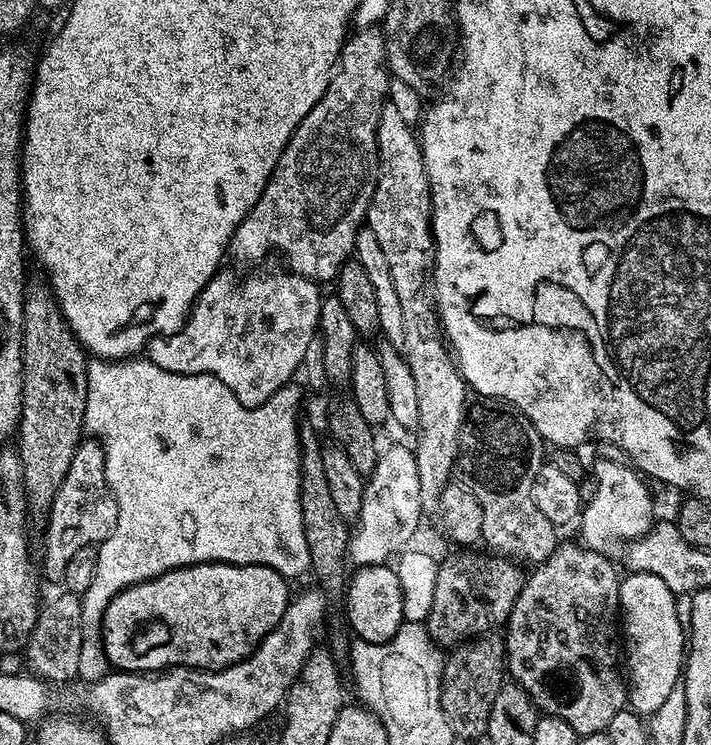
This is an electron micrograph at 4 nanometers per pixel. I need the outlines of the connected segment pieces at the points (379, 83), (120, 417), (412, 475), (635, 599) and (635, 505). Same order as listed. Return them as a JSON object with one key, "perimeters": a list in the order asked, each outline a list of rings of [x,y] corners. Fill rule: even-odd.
{"perimeters":[[[[375,27],[353,31],[345,39],[344,49],[340,51],[338,67],[333,71],[332,81],[328,83],[328,93],[318,101],[314,106],[314,110],[310,110],[310,114],[306,114],[306,118],[302,118],[302,122],[294,130],[294,134],[290,138],[286,150],[282,150],[282,154],[276,163],[276,169],[274,169],[271,178],[266,182],[266,186],[262,190],[258,202],[246,214],[244,221],[232,231],[232,238],[228,241],[227,246],[230,256],[233,256],[236,260],[241,260],[244,264],[252,264],[255,260],[262,259],[273,248],[274,251],[281,252],[288,259],[289,266],[287,265],[287,267],[295,275],[306,276],[313,282],[325,282],[324,280],[328,280],[328,282],[335,281],[342,265],[347,264],[350,257],[355,253],[356,235],[359,234],[360,228],[365,227],[368,219],[368,207],[372,205],[372,195],[376,189],[376,173],[378,171],[376,131],[378,130],[378,122],[380,121],[380,111],[383,110],[386,97],[388,96],[389,81],[390,73],[387,62],[387,50],[384,49],[384,33]]],[[[99,358],[89,359],[88,362],[88,393],[86,394],[86,410],[84,411],[84,426],[89,433],[100,439],[102,455],[104,457],[104,469],[106,470],[106,482],[110,486],[110,490],[116,499],[118,506],[118,518],[114,530],[99,545],[97,569],[94,570],[93,582],[82,595],[83,604],[81,606],[81,618],[79,627],[82,629],[81,634],[81,658],[78,663],[79,679],[86,682],[93,682],[102,679],[110,672],[108,660],[109,653],[106,651],[105,645],[102,643],[102,621],[104,619],[104,611],[110,601],[117,596],[122,590],[126,590],[135,584],[141,584],[147,580],[153,580],[155,576],[162,575],[163,572],[169,572],[175,568],[188,568],[191,564],[265,564],[267,568],[272,568],[278,575],[285,578],[293,578],[292,576],[300,576],[303,572],[307,573],[312,567],[312,559],[310,558],[310,550],[306,546],[306,534],[304,533],[304,519],[302,518],[302,506],[300,505],[300,429],[301,421],[298,422],[300,416],[300,388],[296,382],[289,382],[283,388],[279,388],[275,394],[271,396],[264,404],[259,404],[257,408],[247,408],[242,402],[238,402],[238,398],[234,398],[234,394],[227,386],[225,386],[216,376],[207,376],[205,372],[202,374],[174,374],[170,370],[162,370],[162,366],[154,366],[154,362],[147,358],[129,358],[126,360],[101,360]]],[[[402,444],[384,448],[365,483],[360,518],[349,535],[349,561],[357,567],[387,563],[392,554],[397,555],[409,545],[407,543],[417,532],[421,518],[424,518],[424,511],[415,451]]],[[[632,572],[620,581],[619,615],[622,617],[622,648],[626,653],[626,687],[631,711],[650,718],[670,690],[682,680],[686,663],[686,624],[676,609],[677,593],[649,572]]],[[[600,458],[593,468],[591,466],[590,472],[598,482],[598,494],[594,494],[594,502],[583,505],[578,517],[578,540],[590,552],[612,554],[619,544],[627,545],[651,530],[654,523],[652,494],[649,485],[644,485],[645,477],[635,467],[620,460]]]]}

